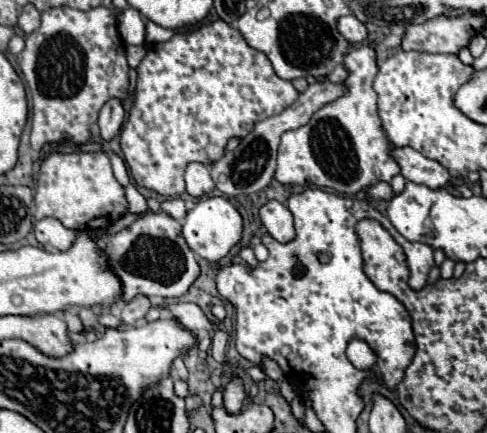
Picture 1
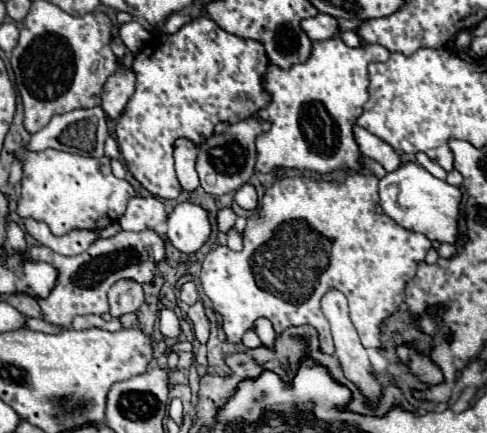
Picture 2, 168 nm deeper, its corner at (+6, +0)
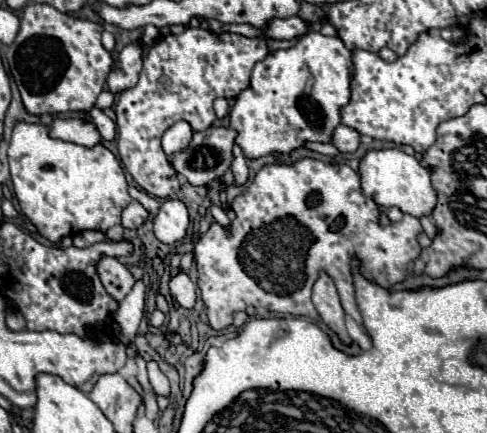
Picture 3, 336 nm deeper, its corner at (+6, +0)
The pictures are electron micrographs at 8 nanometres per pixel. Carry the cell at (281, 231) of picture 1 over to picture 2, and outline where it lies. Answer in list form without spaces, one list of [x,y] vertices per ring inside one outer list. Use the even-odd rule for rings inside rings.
[[[252,183],[242,185],[242,187],[236,191],[234,201],[236,201],[240,207],[244,207],[244,209],[250,209],[250,211],[256,209],[256,205],[258,205],[258,195],[256,195],[254,185],[252,185]]]

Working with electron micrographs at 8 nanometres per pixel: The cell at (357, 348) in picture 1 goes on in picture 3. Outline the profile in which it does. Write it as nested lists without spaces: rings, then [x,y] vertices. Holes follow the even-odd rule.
[[[320,273],[320,279],[312,289],[312,303],[318,309],[322,321],[340,337],[340,341],[344,345],[350,345],[352,339],[346,331],[346,313],[342,309],[336,285],[326,273]]]

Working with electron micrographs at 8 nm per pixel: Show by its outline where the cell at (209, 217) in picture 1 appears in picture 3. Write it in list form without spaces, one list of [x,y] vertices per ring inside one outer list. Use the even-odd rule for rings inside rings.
[[[168,199],[162,203],[158,215],[154,217],[154,233],[162,243],[176,243],[186,237],[190,227],[190,215],[180,199]]]

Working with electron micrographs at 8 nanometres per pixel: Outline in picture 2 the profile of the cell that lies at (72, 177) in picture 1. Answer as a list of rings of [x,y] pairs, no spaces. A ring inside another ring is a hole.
[[[22,147],[14,151],[14,157],[22,163],[22,195],[16,207],[16,213],[32,217],[50,227],[54,235],[66,235],[72,229],[90,229],[100,231],[106,225],[118,221],[126,211],[126,203],[134,197],[134,189],[126,179],[118,179],[110,171],[110,159],[100,157],[82,157],[66,151],[44,149],[30,151]]]

